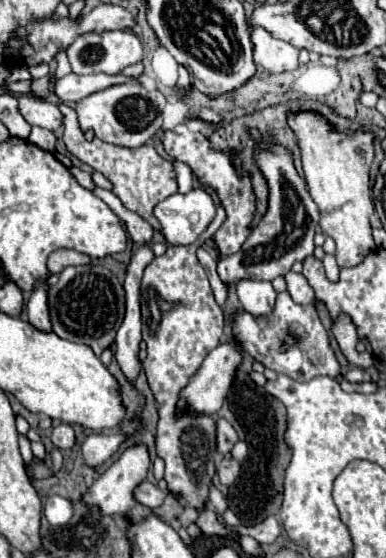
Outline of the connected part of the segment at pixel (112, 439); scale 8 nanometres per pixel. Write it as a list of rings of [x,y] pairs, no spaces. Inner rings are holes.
[[[91,434],[85,438],[83,446],[81,446],[81,454],[83,460],[89,468],[97,468],[103,462],[111,460],[117,450],[121,448],[121,444],[125,444],[127,436],[125,434]]]

